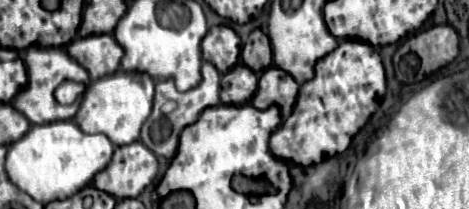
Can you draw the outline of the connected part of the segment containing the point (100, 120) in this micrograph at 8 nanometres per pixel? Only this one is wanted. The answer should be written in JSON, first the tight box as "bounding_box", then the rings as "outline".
{"bounding_box":[74,71,154,145],"outline":[[[118,71],[88,85],[74,121],[86,133],[102,133],[114,145],[126,145],[140,139],[140,129],[144,121],[150,117],[152,103],[154,103],[154,81],[150,75],[138,71],[136,73]]]}

